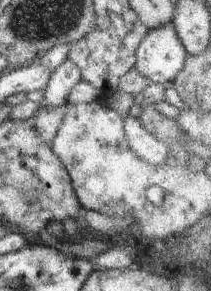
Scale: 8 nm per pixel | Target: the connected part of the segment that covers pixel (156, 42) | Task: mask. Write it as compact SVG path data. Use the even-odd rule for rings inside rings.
M170 22L146 32L135 52L135 69L149 83L169 86L182 70L186 56L187 50Z

